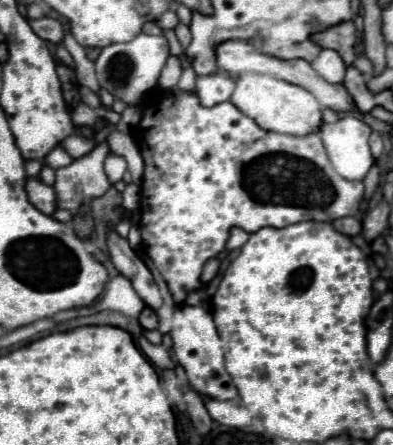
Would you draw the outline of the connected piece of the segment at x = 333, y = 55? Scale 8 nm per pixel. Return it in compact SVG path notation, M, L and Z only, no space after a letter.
M321 49L317 59L311 63L311 67L327 81L327 83L343 83L345 67L343 59L337 57L337 51L331 49Z

